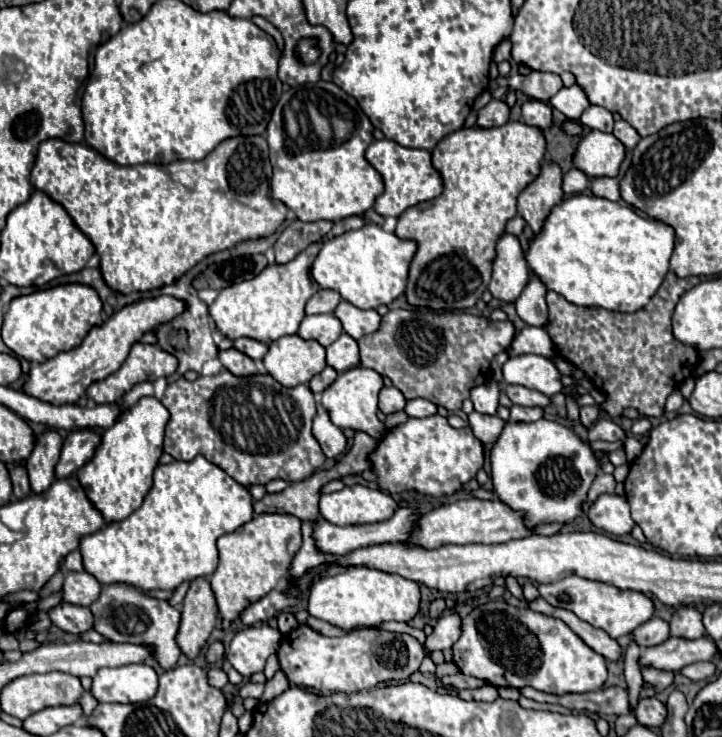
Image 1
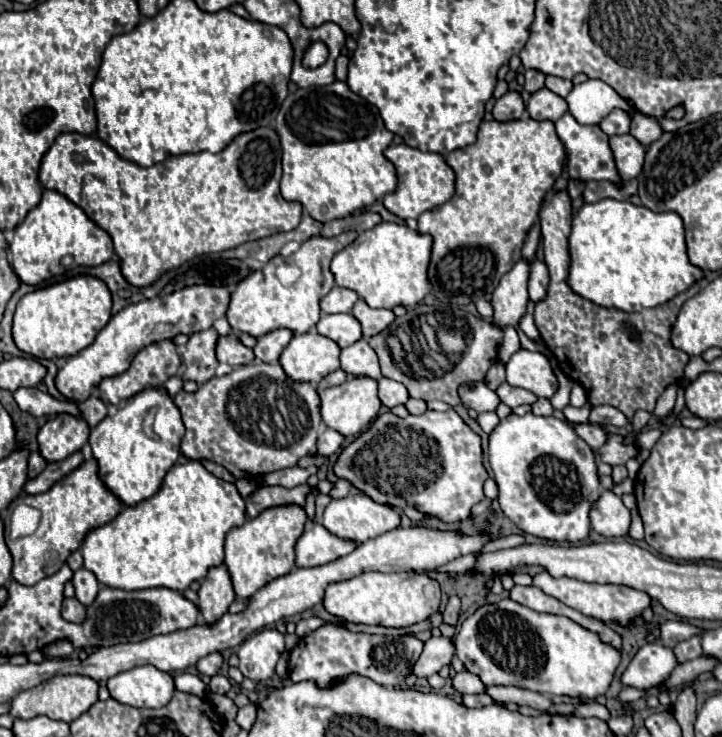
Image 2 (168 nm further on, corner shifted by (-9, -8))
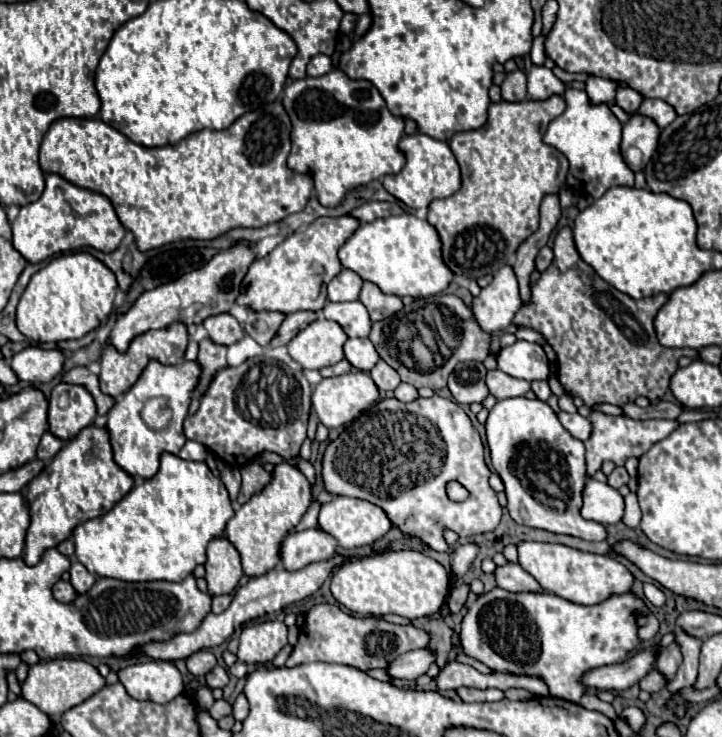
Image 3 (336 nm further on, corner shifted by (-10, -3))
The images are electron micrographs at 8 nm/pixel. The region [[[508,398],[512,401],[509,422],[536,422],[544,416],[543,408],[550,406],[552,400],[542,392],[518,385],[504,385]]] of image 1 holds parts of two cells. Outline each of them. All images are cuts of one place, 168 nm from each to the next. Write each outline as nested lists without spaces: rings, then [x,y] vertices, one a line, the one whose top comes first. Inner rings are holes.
[[[504,385],[504,387],[506,395],[512,401],[512,405],[526,408],[546,408],[546,406],[552,404],[550,397],[545,396],[542,392],[518,385]]]
[[[513,405],[510,408],[509,422],[536,422],[537,420],[540,420],[540,418],[542,418],[543,416],[543,408],[526,408],[524,406]]]

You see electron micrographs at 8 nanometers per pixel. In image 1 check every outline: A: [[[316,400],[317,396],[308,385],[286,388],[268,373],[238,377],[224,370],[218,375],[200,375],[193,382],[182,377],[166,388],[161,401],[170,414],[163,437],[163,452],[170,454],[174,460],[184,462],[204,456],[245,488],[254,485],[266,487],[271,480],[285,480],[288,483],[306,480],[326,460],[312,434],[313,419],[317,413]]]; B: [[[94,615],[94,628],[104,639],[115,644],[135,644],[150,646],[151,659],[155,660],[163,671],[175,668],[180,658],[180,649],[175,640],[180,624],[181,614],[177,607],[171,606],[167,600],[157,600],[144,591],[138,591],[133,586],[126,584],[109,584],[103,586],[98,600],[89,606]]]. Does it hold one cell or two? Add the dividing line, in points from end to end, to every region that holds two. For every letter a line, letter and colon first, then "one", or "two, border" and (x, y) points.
A: one
B: one

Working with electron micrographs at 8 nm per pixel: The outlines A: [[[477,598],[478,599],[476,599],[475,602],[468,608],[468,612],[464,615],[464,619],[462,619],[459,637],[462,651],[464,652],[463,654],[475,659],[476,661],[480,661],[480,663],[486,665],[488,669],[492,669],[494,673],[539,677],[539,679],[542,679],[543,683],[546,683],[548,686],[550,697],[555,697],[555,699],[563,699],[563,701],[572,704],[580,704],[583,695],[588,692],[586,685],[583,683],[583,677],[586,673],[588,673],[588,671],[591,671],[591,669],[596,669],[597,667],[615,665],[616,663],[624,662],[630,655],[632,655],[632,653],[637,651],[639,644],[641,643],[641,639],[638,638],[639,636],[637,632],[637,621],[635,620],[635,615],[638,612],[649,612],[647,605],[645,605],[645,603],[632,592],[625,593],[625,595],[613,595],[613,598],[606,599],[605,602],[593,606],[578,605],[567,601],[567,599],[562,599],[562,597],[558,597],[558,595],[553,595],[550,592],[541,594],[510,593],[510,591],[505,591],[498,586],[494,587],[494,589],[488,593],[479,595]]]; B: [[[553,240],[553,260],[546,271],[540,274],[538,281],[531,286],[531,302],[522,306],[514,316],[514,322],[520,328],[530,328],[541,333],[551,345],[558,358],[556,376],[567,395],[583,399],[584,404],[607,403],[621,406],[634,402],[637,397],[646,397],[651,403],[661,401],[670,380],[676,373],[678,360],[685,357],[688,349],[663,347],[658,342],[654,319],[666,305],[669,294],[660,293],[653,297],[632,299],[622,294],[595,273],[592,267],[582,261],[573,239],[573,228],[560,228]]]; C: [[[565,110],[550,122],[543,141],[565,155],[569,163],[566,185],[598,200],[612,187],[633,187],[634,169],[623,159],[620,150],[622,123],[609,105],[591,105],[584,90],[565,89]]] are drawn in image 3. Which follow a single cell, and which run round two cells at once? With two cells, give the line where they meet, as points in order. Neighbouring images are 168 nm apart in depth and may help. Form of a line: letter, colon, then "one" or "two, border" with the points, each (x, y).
A: one
B: one
C: one

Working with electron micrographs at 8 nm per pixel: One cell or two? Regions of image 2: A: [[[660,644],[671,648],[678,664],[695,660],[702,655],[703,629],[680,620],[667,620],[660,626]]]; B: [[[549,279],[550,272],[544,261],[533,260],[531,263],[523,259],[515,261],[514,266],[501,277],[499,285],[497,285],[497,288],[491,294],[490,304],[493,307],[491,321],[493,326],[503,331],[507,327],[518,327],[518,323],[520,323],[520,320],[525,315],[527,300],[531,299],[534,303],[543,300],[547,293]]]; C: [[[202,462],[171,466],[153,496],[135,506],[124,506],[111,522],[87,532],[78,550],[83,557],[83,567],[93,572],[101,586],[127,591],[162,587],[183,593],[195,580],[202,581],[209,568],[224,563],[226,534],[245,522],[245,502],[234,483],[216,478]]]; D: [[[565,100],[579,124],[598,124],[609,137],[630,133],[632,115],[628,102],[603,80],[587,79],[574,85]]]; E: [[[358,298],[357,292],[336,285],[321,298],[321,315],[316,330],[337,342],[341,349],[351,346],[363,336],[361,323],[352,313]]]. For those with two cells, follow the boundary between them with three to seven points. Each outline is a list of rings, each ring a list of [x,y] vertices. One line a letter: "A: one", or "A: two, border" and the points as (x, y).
A: two, border (700, 635), (692, 635), (687, 639), (679, 641), (672, 649)
B: two, border (530, 263), (527, 278), (529, 298)
C: one
D: two, border (630, 111), (621, 107), (615, 107), (598, 124)
E: two, border (351, 313), (323, 312), (321, 314)

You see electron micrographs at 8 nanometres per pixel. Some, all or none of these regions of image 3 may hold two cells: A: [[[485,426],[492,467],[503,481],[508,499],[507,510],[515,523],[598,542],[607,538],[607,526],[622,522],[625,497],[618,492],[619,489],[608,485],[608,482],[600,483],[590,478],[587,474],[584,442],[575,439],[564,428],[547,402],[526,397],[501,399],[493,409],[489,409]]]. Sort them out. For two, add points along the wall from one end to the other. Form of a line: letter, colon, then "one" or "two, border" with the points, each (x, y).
A: two, border (589, 477), (585, 481), (580, 513), (585, 518), (599, 522), (605, 527)

